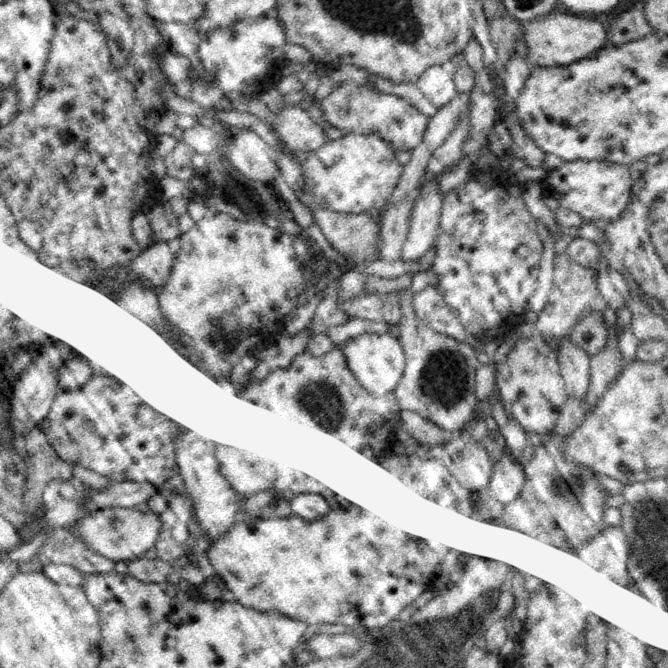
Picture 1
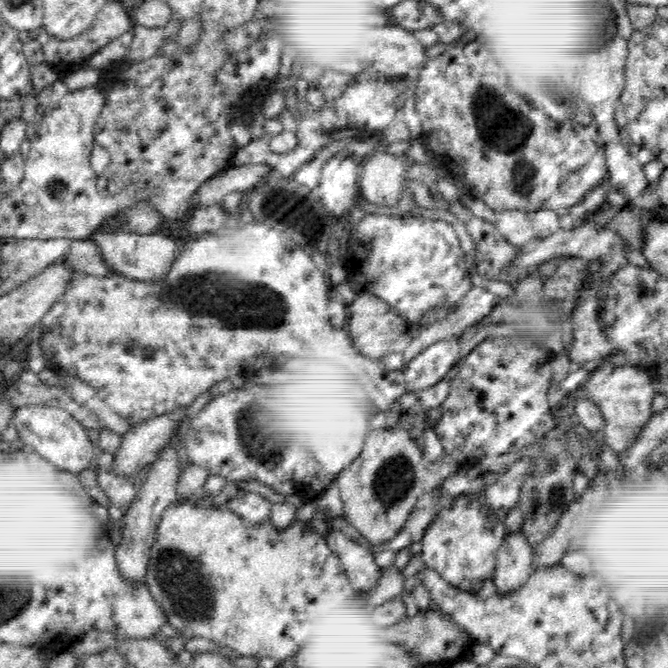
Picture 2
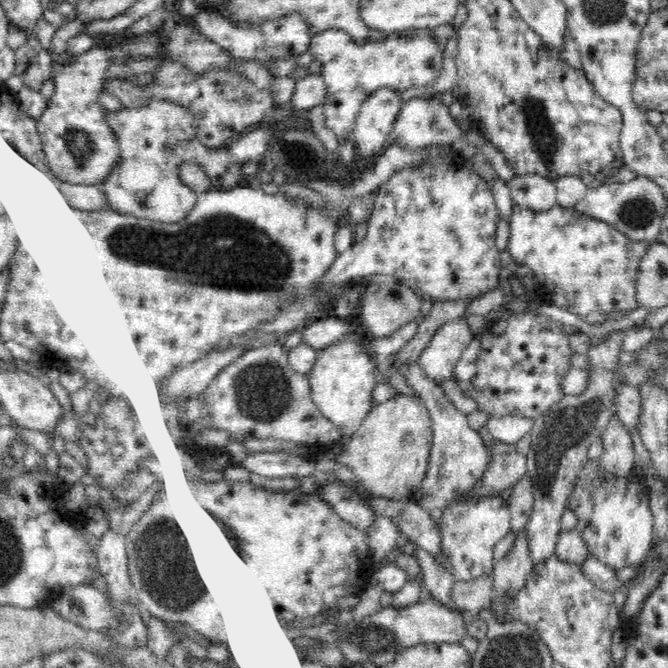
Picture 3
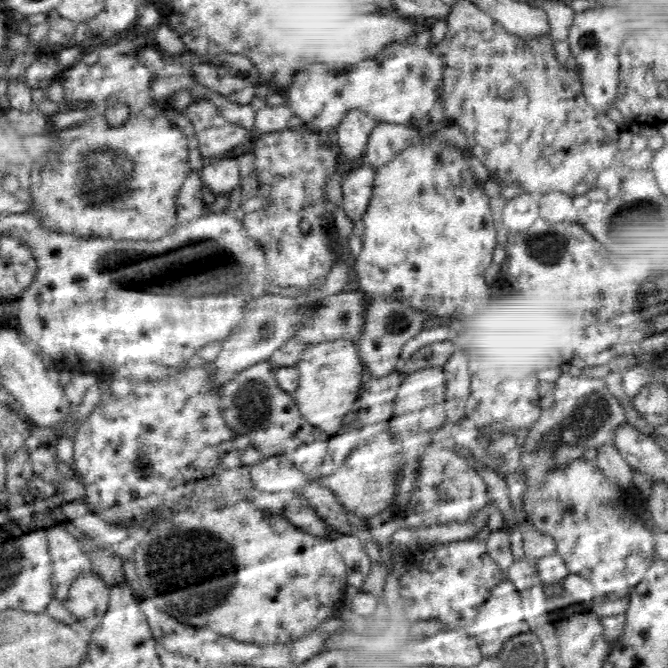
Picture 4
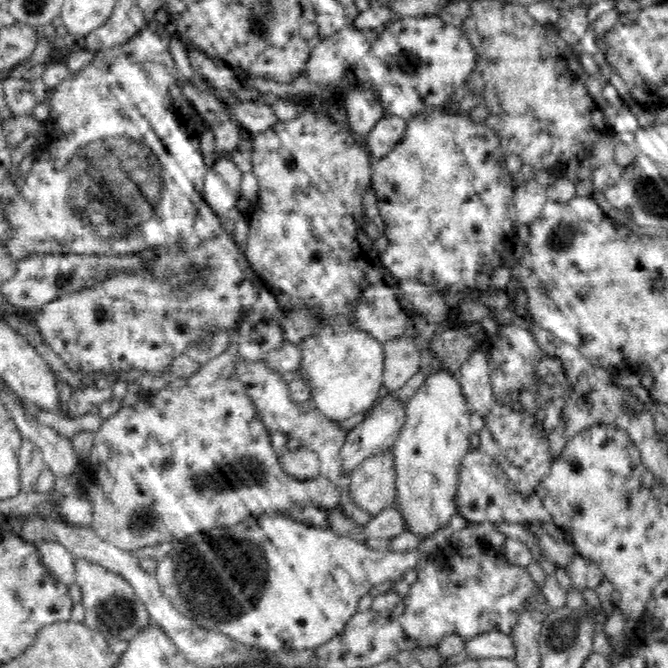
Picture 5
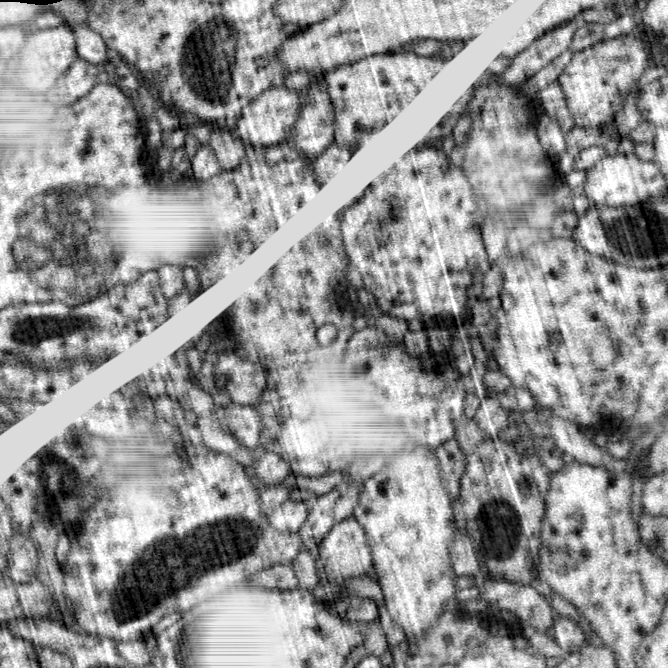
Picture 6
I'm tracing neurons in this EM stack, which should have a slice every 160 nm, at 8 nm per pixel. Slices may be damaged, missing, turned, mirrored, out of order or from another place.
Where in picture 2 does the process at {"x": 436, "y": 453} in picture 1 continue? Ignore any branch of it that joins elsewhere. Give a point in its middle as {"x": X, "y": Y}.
{"x": 364, "y": 573}

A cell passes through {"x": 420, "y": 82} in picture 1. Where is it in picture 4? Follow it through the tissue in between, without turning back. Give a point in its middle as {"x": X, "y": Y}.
{"x": 519, "y": 214}

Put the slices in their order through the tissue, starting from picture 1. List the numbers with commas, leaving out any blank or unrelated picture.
1, 2, 3, 4, 5, 6

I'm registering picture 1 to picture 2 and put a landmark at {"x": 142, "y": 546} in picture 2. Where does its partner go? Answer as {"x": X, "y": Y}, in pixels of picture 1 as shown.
{"x": 240, "y": 595}

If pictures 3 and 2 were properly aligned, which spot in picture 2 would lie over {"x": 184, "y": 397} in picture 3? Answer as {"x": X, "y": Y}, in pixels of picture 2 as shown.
{"x": 179, "y": 447}

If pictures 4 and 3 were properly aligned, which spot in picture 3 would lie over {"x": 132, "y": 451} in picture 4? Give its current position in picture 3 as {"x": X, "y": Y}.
{"x": 122, "y": 457}

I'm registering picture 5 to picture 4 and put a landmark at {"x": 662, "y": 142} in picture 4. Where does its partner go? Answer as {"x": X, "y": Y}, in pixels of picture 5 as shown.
{"x": 667, "y": 115}

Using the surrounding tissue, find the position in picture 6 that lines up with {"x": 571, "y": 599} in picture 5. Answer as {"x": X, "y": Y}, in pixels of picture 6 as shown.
{"x": 559, "y": 644}

